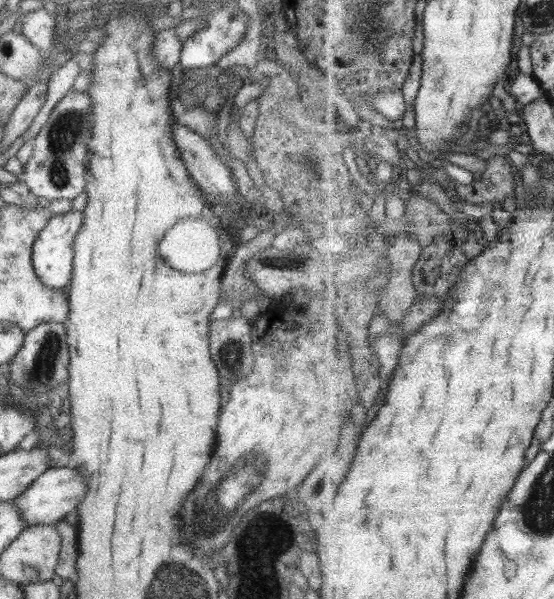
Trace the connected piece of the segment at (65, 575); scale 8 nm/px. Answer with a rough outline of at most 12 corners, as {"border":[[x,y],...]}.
{"border":[[63,519],[53,523],[60,549],[54,573],[76,579],[77,528]]}

